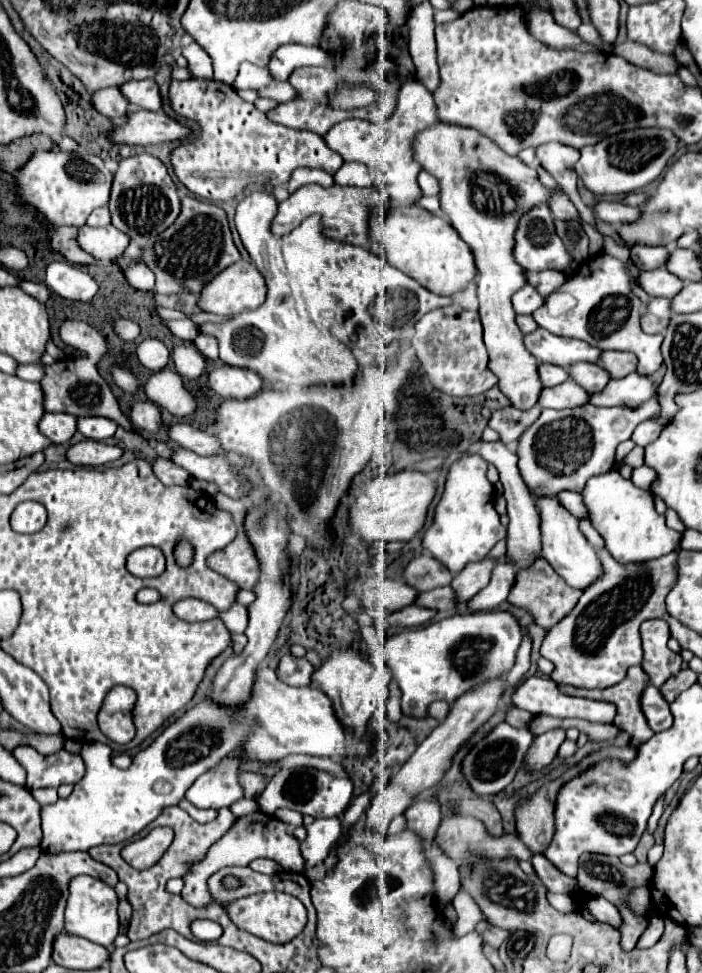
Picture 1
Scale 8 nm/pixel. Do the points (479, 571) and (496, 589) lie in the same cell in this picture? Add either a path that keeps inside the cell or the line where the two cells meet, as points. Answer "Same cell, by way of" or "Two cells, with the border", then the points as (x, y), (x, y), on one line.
Two cells, with the border (468, 603), (483, 588), (485, 588), (487, 584), (489, 584), (491, 570), (494, 568), (494, 565), (496, 564), (497, 560)

